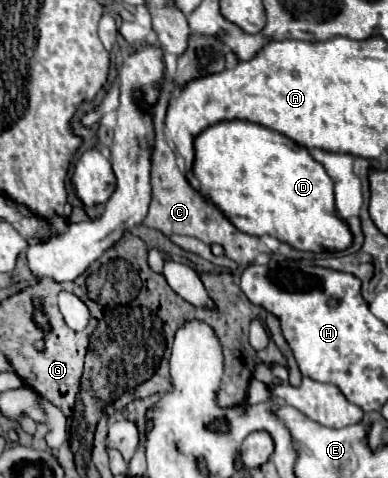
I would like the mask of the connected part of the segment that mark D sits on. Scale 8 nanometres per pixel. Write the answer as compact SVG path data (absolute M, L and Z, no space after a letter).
M230 120L206 128L196 138L194 150L196 160L192 174L198 178L202 194L210 196L238 230L252 236L270 234L296 250L308 252L340 252L350 248L354 236L348 224L336 214L334 180L328 176L324 166L310 156L306 146L300 146L288 136L266 126L244 120Z

